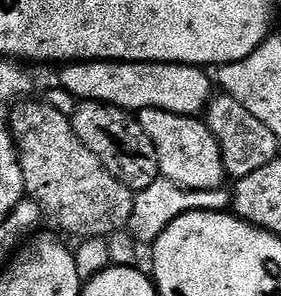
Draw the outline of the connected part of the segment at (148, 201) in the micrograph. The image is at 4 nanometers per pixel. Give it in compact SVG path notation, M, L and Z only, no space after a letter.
M163 177L156 179L146 189L137 192L133 203L132 215L127 230L114 232L108 238L85 239L75 248L76 264L81 280L93 279L107 267L131 267L137 264L138 251L131 235L140 243L154 243L166 229L170 221L192 211L223 211L231 206L231 192L227 188L218 190L186 190Z

